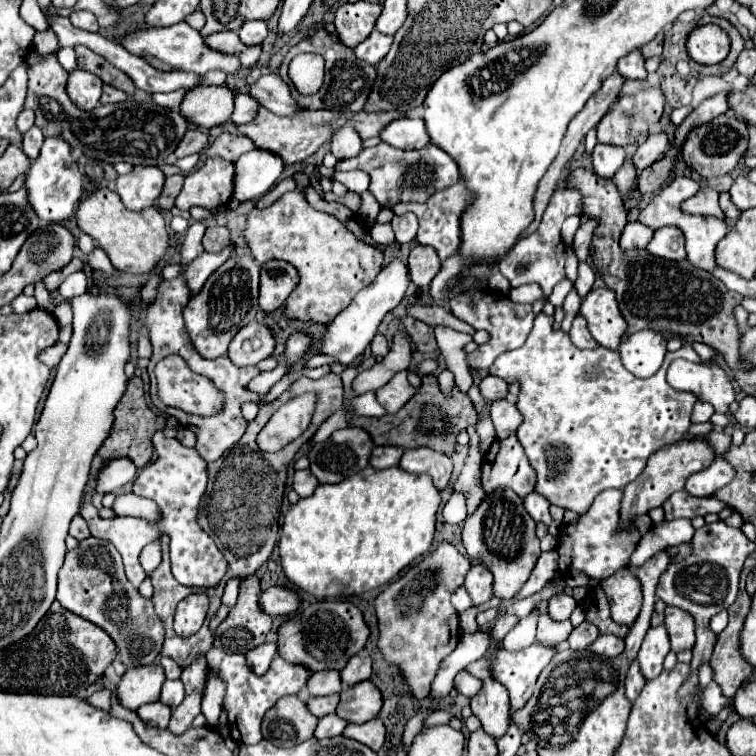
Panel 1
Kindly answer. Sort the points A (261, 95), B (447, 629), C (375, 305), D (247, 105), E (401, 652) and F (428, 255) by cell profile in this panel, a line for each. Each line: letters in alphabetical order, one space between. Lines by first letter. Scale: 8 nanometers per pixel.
A
B E
C
D
F

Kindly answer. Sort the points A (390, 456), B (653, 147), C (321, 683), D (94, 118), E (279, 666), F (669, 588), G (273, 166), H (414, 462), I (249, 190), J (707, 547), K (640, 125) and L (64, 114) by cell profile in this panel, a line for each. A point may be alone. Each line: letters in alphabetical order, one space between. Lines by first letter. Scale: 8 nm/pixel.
A
B
C
D L
E
F J
G I
H
K

